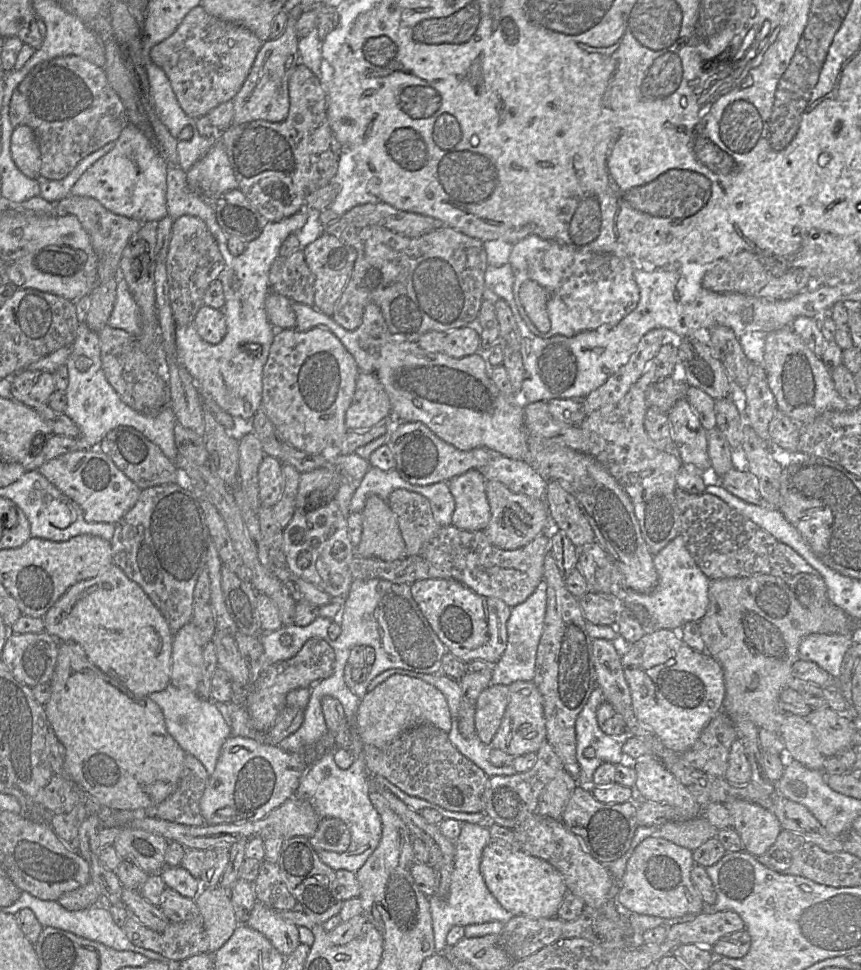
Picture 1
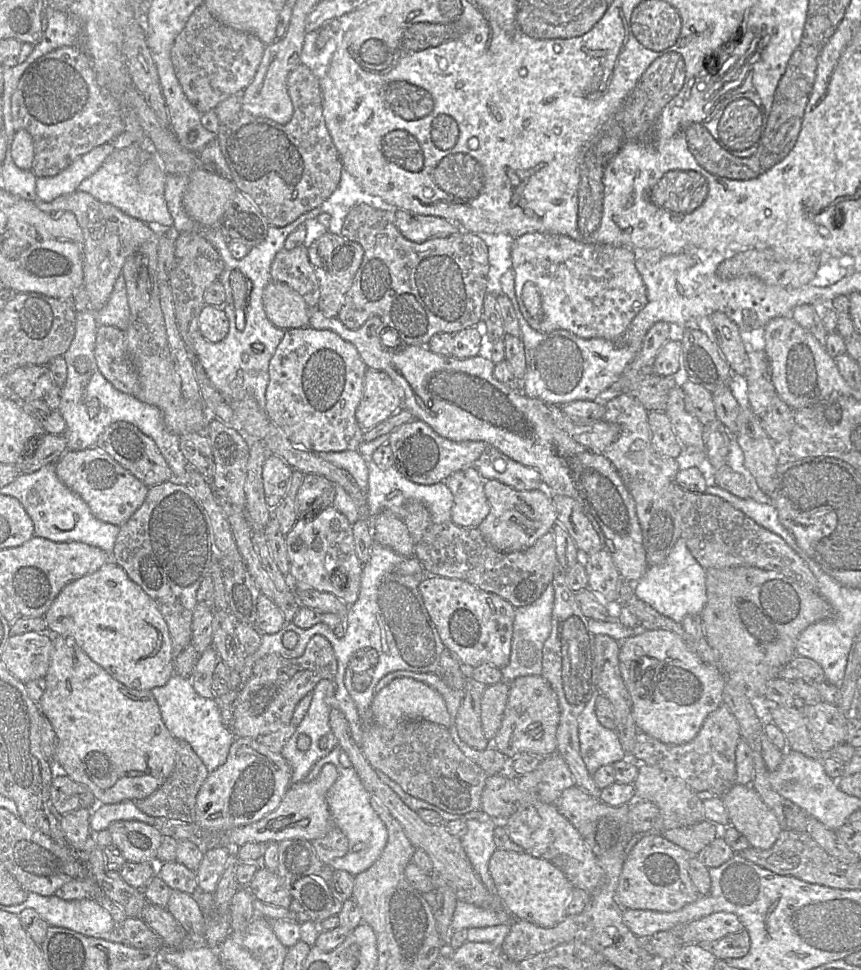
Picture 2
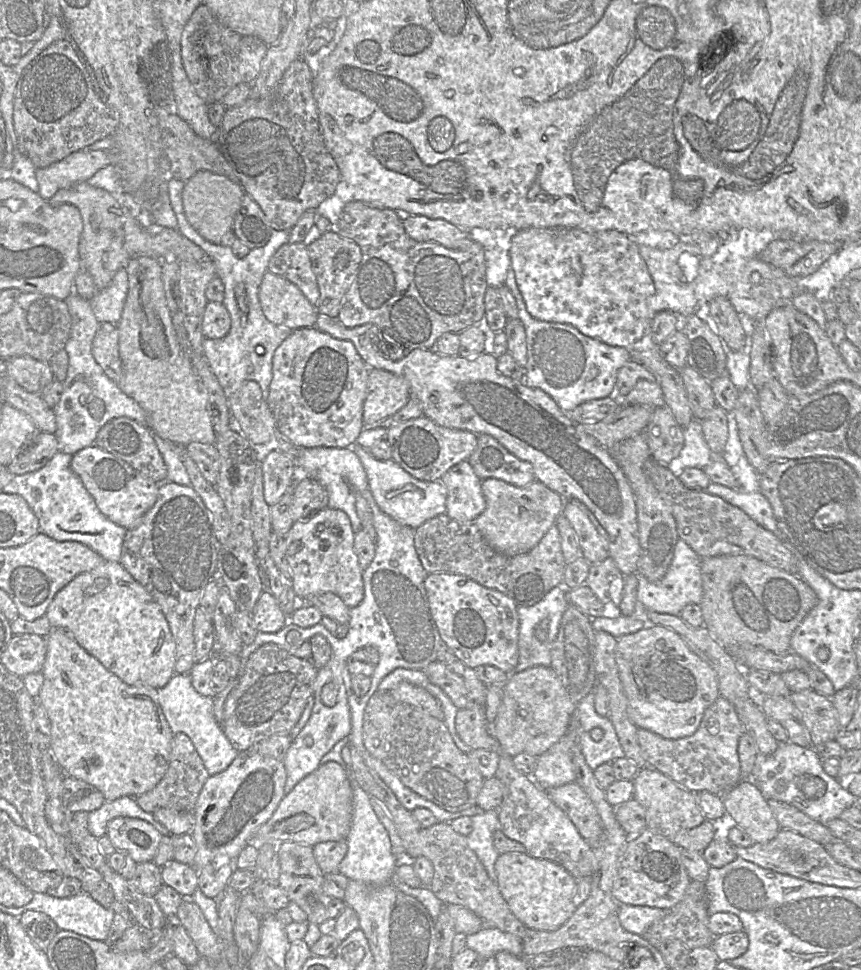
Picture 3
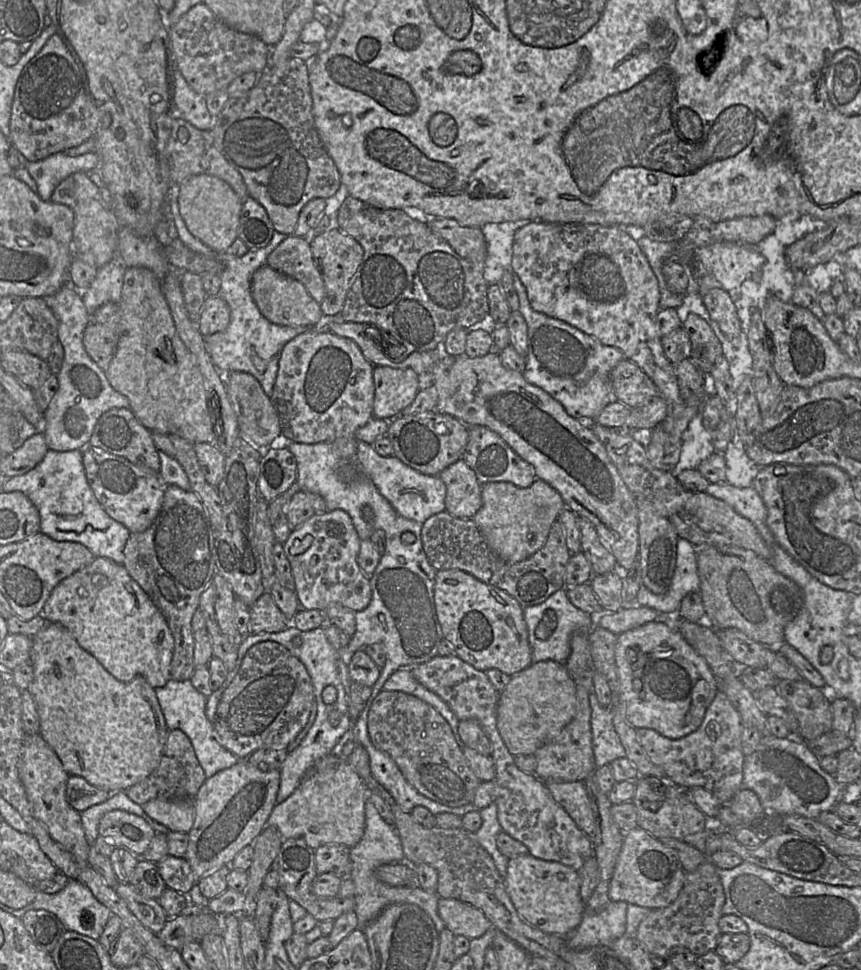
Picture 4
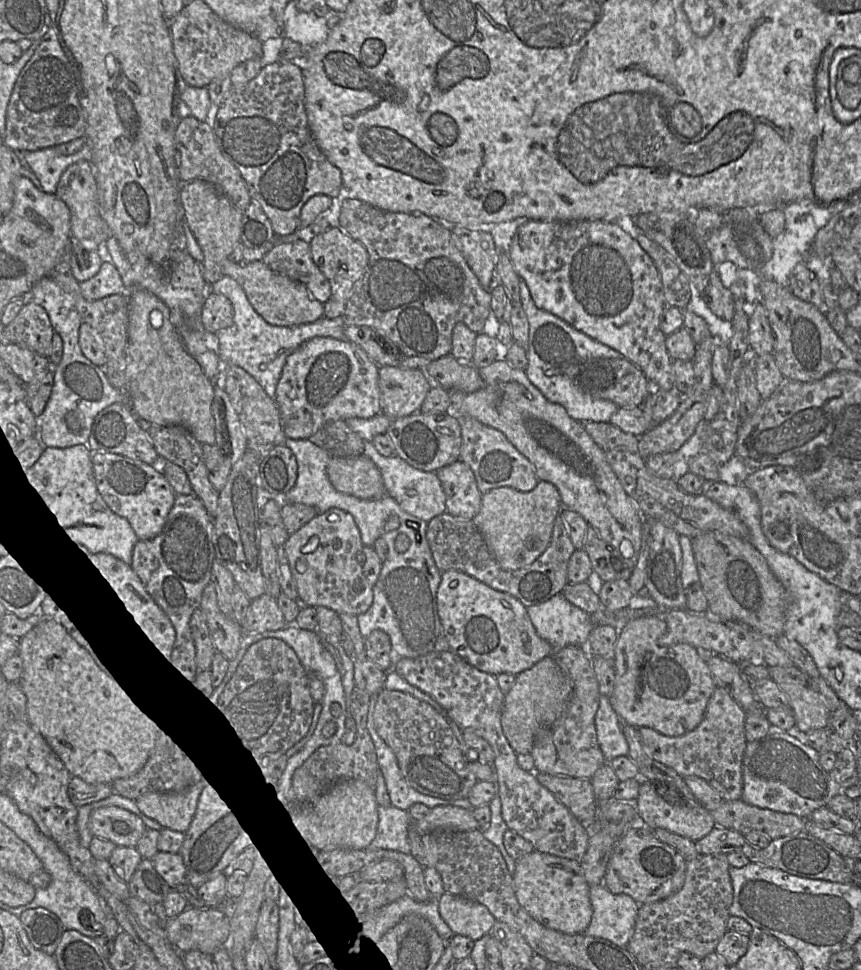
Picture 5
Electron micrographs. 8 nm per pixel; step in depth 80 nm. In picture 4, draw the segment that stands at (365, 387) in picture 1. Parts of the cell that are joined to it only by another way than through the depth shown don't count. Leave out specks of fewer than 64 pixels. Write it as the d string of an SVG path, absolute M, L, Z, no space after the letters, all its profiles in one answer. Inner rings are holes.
M375 366L373 417L384 420L397 418L420 391L418 376L412 369Z

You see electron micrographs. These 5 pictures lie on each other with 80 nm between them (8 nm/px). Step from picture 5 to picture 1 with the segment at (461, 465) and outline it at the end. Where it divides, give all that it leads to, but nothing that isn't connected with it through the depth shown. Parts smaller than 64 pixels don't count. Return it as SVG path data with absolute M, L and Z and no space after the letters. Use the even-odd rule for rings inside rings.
M470 469L448 481L455 501L452 525L461 530L484 531L491 511L486 495L486 482L479 469Z

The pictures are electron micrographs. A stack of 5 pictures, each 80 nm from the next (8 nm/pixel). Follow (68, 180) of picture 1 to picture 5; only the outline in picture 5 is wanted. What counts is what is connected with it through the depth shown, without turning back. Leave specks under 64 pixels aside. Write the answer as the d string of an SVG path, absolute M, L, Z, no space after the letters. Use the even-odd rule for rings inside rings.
M89 144L76 153L62 156L55 148L45 148L37 151L21 151L26 160L24 167L32 171L39 180L42 190L48 194L55 194L62 174L72 164L79 161L91 162L91 149Z

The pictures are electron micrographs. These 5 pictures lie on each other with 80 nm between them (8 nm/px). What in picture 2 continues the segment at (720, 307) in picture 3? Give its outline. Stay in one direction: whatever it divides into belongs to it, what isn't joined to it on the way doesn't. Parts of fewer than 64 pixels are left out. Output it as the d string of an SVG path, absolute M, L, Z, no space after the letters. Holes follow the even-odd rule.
M725 313L710 315L711 337L728 362L732 372L745 375L749 367L749 354L745 351L738 325Z

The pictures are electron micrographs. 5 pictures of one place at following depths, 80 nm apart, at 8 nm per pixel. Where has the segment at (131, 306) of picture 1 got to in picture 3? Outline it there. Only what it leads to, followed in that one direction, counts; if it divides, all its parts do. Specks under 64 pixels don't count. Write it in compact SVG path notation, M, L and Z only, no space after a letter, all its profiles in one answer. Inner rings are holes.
M125 267L119 269L107 287L97 290L89 300L91 310L99 323L117 325L122 316L128 292L128 276Z

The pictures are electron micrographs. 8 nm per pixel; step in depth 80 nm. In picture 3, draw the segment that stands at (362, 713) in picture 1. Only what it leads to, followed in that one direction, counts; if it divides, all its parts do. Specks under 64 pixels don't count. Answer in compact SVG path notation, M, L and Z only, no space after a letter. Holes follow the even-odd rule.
M401 682L389 690L389 693L395 700L419 707L431 716L444 721L440 701L426 689L408 682Z

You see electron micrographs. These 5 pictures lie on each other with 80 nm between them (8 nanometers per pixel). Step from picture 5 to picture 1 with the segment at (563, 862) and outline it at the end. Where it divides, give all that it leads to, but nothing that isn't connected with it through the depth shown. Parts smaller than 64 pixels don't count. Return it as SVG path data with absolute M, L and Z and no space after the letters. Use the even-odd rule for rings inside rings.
M491 841L483 850L480 871L491 894L513 916L554 918L568 893L560 873L547 861L531 856L521 849L513 849L503 841Z

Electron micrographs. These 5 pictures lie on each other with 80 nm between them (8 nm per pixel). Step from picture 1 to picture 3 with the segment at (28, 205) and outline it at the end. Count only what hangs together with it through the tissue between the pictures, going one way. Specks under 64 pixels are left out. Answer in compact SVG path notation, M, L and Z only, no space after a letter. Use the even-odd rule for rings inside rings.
M87 181L60 189L47 201L52 206L71 204L79 209L83 223L78 249L81 268L91 275L97 290L107 287L116 272L137 255L155 257L160 261L175 259L178 263L211 259L204 250L184 237L177 229L164 228L150 221L146 223L145 219L138 219L117 195L91 186Z

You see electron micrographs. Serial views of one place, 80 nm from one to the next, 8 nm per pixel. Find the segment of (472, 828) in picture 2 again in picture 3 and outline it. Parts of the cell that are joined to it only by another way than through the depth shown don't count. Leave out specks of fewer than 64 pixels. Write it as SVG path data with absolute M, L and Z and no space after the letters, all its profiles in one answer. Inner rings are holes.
M488 810L471 816L473 829L468 834L468 846L475 852L491 880L497 883L495 862L500 853L494 846L494 832L499 829L498 810Z

